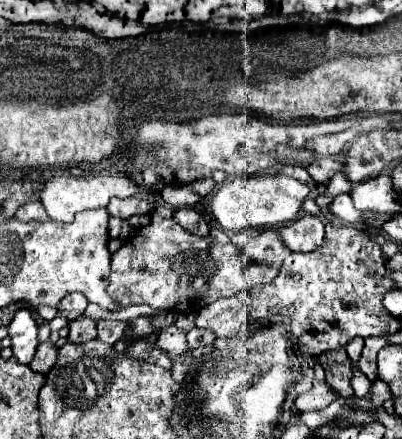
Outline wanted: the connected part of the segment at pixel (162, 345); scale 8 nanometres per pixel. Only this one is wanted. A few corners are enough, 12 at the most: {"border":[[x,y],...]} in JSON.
{"border":[[165,329],[155,343],[171,357],[189,351],[185,331]]}

